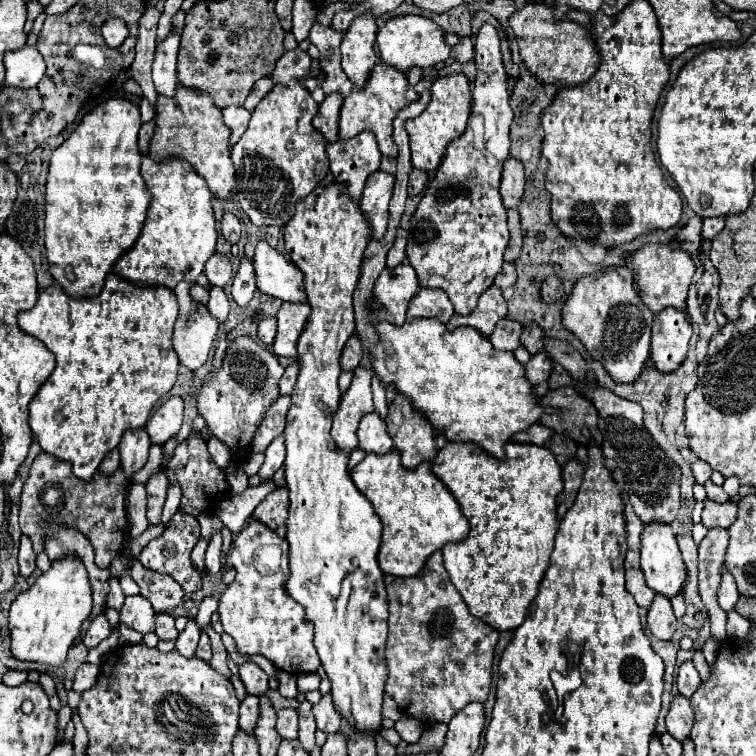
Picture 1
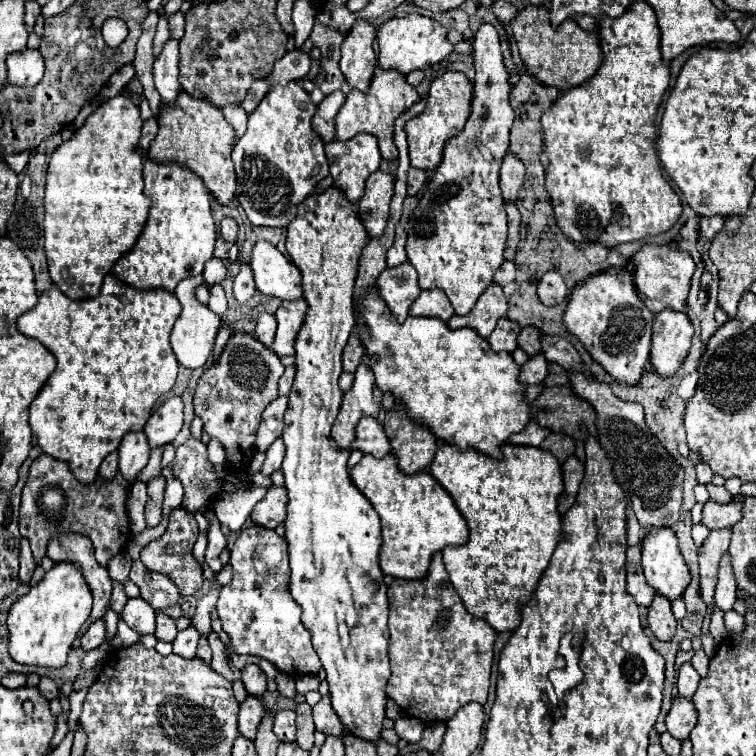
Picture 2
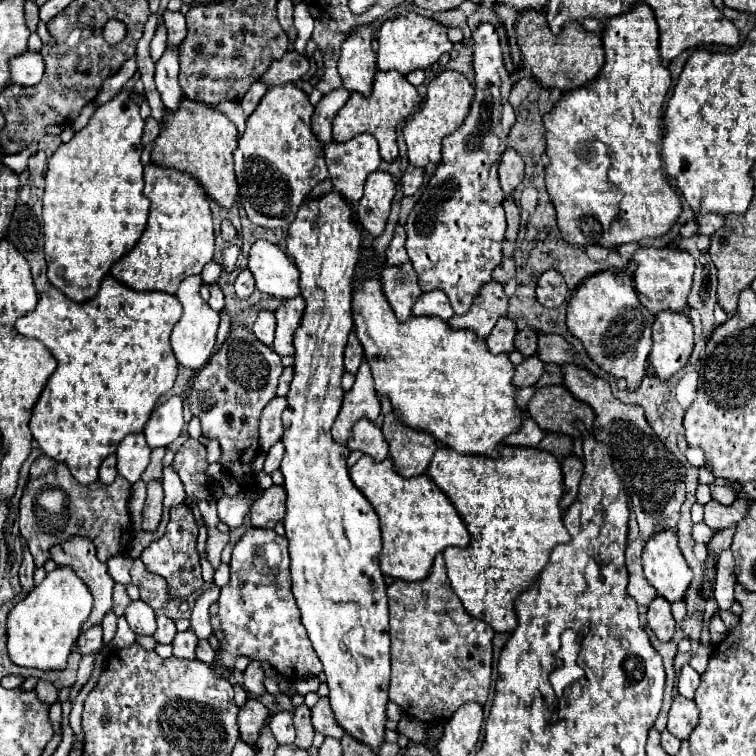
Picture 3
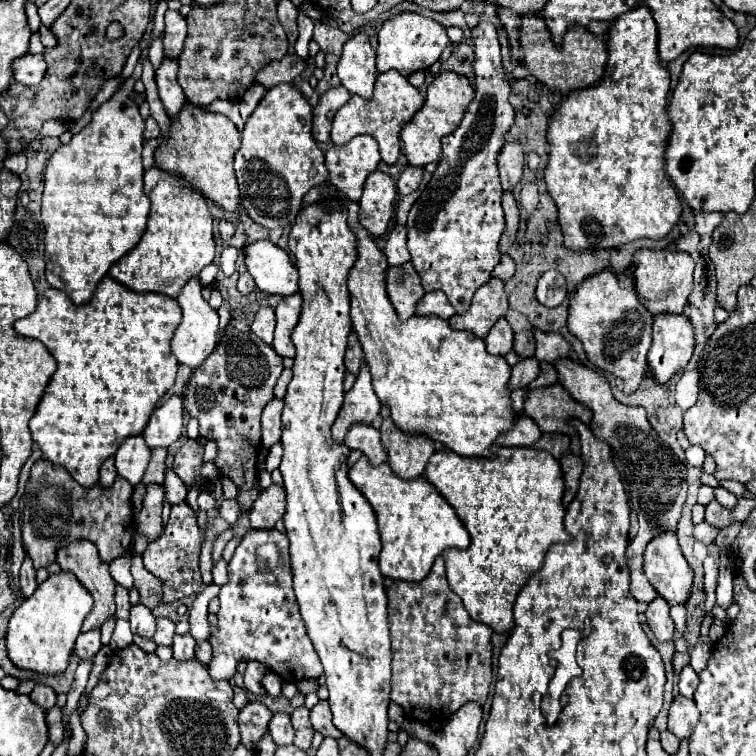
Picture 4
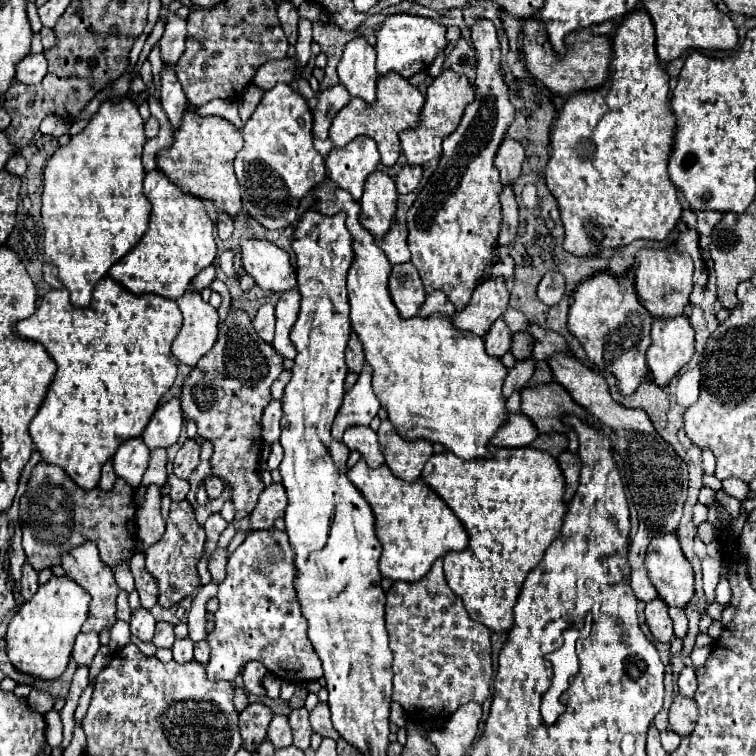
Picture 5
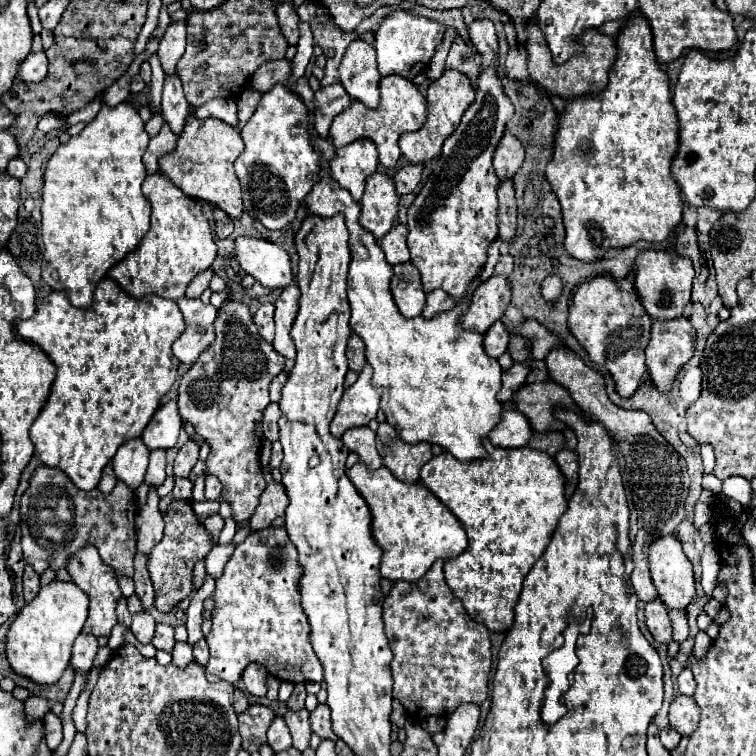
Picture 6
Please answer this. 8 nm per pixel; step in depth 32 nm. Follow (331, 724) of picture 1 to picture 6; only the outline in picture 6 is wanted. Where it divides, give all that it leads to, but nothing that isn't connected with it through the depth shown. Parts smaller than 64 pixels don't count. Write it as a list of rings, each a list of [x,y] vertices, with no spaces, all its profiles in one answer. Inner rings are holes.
[[[318,704],[318,708],[314,712],[310,712],[310,724],[312,724],[312,732],[316,732],[320,738],[338,740],[338,736],[332,730],[332,724],[330,724],[328,704]]]

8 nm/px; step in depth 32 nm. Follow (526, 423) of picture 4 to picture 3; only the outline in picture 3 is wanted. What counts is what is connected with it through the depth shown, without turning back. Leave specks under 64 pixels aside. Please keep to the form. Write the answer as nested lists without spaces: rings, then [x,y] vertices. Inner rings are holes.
[[[528,418],[524,422],[524,428],[520,428],[520,432],[514,432],[512,436],[504,438],[504,444],[510,444],[510,446],[538,446],[544,436],[546,436],[546,432],[532,418]]]

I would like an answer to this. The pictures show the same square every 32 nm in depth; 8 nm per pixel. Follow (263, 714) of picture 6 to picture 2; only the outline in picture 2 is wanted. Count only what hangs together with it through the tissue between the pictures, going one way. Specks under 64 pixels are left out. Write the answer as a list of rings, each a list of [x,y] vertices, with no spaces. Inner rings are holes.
[[[248,696],[242,704],[240,704],[240,714],[238,714],[238,730],[242,736],[248,736],[250,740],[256,738],[256,728],[262,720],[264,708],[262,702],[256,696]]]

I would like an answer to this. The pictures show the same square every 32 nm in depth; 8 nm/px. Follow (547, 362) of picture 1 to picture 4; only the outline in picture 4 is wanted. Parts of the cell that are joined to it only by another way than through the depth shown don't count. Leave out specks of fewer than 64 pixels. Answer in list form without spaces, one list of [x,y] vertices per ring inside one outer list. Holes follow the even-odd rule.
[[[532,356],[532,358],[524,358],[520,360],[514,368],[512,368],[512,376],[510,376],[510,390],[516,388],[526,388],[532,380],[536,380],[540,374],[540,362]]]

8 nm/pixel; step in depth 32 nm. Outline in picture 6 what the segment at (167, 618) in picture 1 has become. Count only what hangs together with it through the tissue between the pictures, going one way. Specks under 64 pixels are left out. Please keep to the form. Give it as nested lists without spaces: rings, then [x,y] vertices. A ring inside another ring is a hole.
[[[156,624],[156,634],[154,634],[154,640],[152,644],[160,650],[166,650],[170,652],[172,646],[174,646],[174,628],[168,626],[168,624]]]

